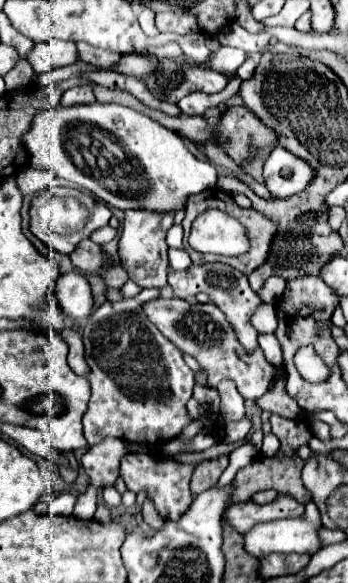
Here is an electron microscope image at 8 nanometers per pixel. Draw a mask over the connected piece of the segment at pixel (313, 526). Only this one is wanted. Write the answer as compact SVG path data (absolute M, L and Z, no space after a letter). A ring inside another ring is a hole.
M313 501L305 504L305 512L299 518L281 518L281 520L271 520L271 522L261 522L253 526L243 538L245 538L245 550L247 554L255 558L263 558L267 554L279 552L279 554L309 554L313 556L317 550L321 550L321 540L319 540L319 528L321 528L321 518L317 512L317 506Z

